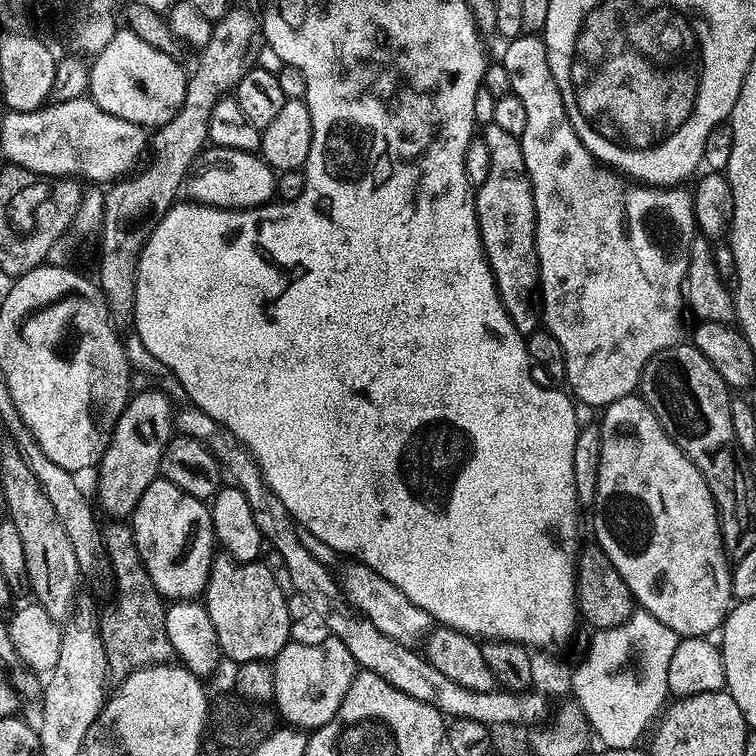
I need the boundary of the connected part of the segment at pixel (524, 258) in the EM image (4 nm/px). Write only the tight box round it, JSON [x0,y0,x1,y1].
[474,123,542,337]

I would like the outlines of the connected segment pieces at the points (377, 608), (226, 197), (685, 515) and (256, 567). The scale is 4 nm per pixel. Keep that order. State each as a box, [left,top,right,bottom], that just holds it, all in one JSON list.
[[342,562,434,649],[186,146,277,208],[592,395,734,637],[202,554,292,665]]

